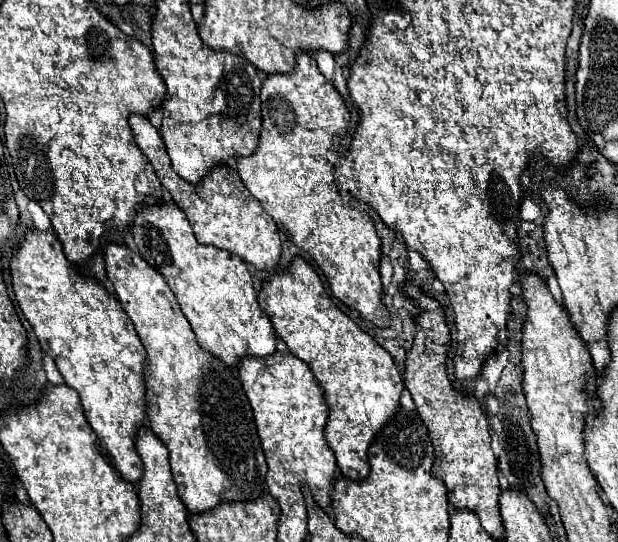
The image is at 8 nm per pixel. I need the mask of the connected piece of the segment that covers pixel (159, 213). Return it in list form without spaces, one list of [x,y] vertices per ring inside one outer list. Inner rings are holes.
[[[161,200],[161,204],[145,206],[135,212],[135,218],[131,222],[131,234],[137,244],[139,254],[167,280],[169,288],[173,290],[185,318],[189,320],[197,342],[211,354],[215,354],[219,360],[223,360],[227,366],[237,366],[237,362],[243,358],[243,354],[251,356],[269,356],[275,352],[275,332],[267,318],[267,314],[257,304],[257,292],[251,282],[251,274],[247,270],[247,264],[241,256],[235,256],[227,250],[219,250],[215,246],[203,246],[195,240],[193,230],[189,226],[189,220],[185,218],[185,212],[177,208],[173,202]]]

